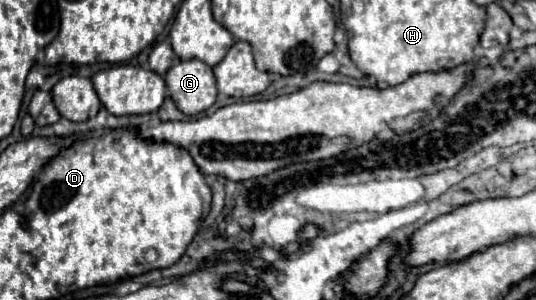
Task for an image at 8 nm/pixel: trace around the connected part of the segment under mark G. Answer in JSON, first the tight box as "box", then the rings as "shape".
{"box":[165,59,217,115],"shape":[[[199,59],[177,61],[165,73],[165,83],[169,97],[185,115],[203,113],[217,99],[213,69]]]}

